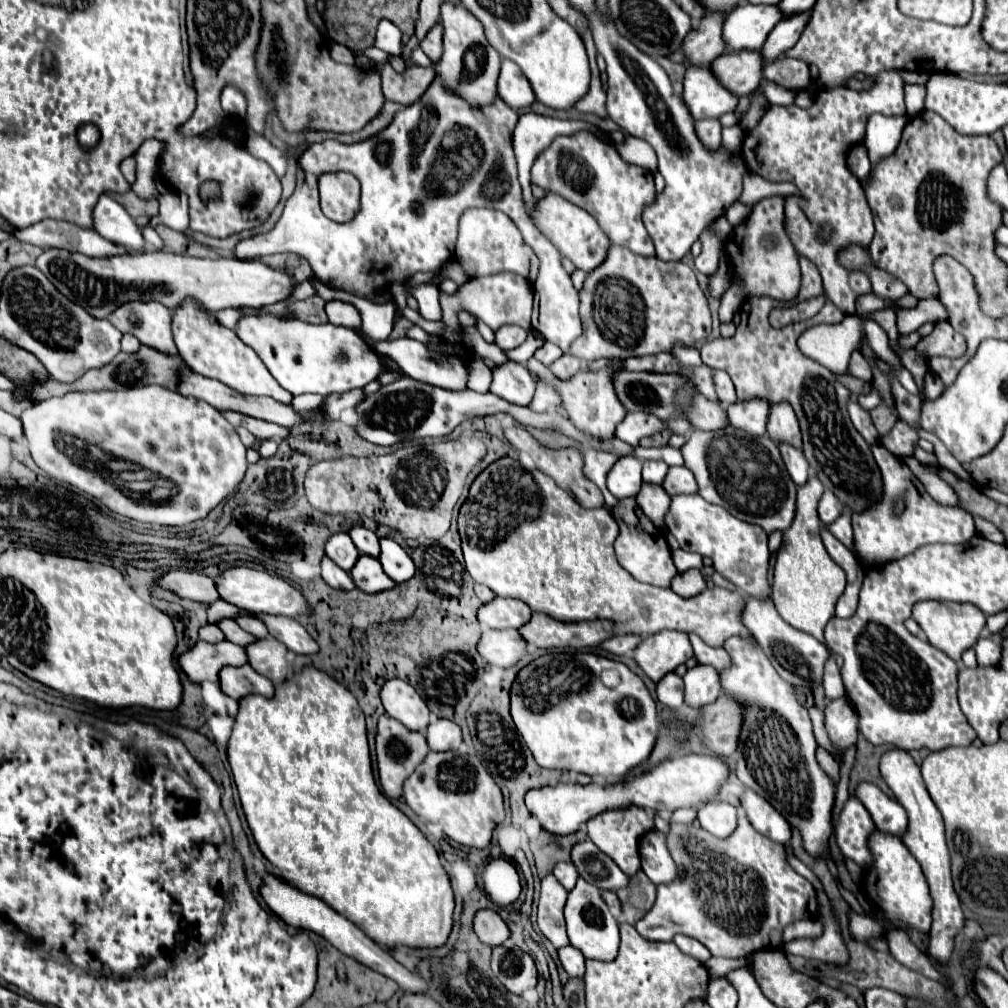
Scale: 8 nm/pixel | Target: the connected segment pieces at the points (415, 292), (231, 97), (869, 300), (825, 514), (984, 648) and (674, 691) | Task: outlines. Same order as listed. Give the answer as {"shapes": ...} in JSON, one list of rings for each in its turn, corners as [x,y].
{"shapes":[[[[415,285],[409,293],[419,301],[419,313],[421,313],[425,319],[429,319],[429,321],[441,320],[440,291],[437,286]]],[[[227,85],[221,93],[221,107],[223,107],[227,117],[235,115],[235,117],[243,119],[245,117],[245,97],[243,97],[243,93],[237,87]]],[[[865,293],[865,295],[859,295],[857,297],[857,313],[871,313],[871,311],[877,311],[877,309],[885,309],[885,303],[873,295],[873,293]]],[[[825,491],[821,501],[819,501],[819,519],[827,525],[827,523],[833,523],[843,511],[843,505],[839,503],[839,499],[831,493],[831,491]]],[[[981,637],[975,643],[975,653],[977,653],[979,667],[999,667],[1001,663],[1001,643],[989,637]]],[[[675,671],[667,673],[657,683],[657,699],[671,709],[679,709],[683,705],[683,679]]]]}

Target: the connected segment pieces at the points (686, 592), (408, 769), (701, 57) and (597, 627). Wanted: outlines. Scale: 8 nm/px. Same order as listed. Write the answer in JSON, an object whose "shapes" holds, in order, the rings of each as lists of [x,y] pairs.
{"shapes":[[[[689,569],[689,571],[683,571],[679,573],[673,583],[671,583],[671,589],[681,595],[681,597],[693,597],[697,593],[701,593],[705,589],[705,579],[701,575],[699,569]]],[[[389,715],[379,717],[377,727],[377,767],[379,767],[379,781],[389,799],[399,799],[403,795],[403,783],[407,777],[417,769],[417,765],[427,757],[429,745],[425,735],[407,729],[399,721],[391,719]]],[[[707,13],[701,19],[699,27],[687,33],[681,45],[687,65],[695,65],[695,67],[711,65],[715,57],[725,53],[723,39],[721,39],[721,25],[723,25],[723,15]]],[[[533,613],[529,623],[525,623],[519,633],[531,645],[537,647],[597,647],[605,639],[615,635],[615,621],[595,619],[579,623],[563,623],[547,613]]]]}

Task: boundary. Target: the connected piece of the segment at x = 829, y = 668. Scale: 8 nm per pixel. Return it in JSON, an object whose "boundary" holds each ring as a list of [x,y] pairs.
{"boundary":[[[833,652],[825,664],[822,685],[824,688],[825,696],[829,701],[833,701],[845,695],[845,689],[843,686],[840,669],[834,660]]]}

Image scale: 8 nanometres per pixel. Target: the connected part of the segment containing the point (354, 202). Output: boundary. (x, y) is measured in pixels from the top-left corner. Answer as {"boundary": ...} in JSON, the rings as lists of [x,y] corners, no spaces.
{"boundary":[[[325,173],[319,181],[321,209],[333,221],[349,221],[359,209],[359,181],[351,173]]]}

